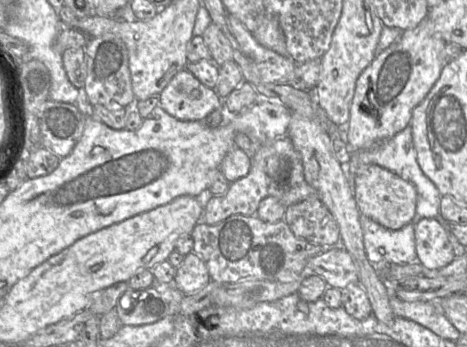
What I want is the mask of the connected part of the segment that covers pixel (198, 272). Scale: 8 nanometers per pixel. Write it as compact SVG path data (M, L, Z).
M194 252L184 257L182 264L176 269L173 285L183 295L192 294L204 288L211 281L206 263Z

